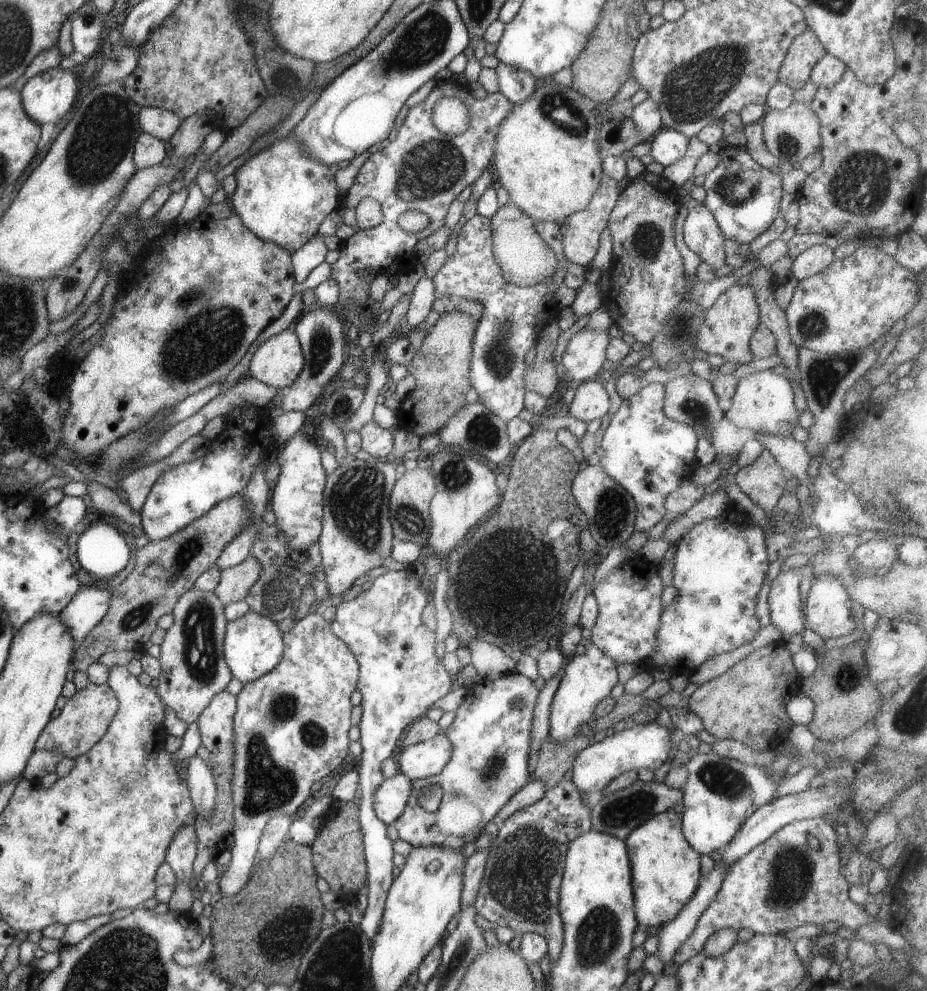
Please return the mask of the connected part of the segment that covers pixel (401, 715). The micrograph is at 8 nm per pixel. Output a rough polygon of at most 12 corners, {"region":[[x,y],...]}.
{"region":[[411,565],[339,603],[329,630],[357,661],[357,824],[373,940],[394,879],[375,816],[405,726],[454,687],[419,618]]}

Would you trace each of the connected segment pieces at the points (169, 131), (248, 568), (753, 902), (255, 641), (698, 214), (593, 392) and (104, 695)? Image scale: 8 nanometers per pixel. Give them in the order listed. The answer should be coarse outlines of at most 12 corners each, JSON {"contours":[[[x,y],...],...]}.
{"contours":[[[141,107],[139,128],[169,142],[179,118],[159,107]],[[251,554],[221,570],[214,592],[222,606],[242,600],[261,572]],[[793,820],[737,859],[672,969],[719,928],[875,922],[838,831]],[[248,610],[227,622],[223,658],[243,684],[283,652],[273,620]],[[692,203],[685,246],[716,270],[723,235],[705,204]],[[603,382],[574,385],[568,416],[588,423],[605,415]],[[88,682],[45,724],[35,752],[87,752],[117,709],[106,682]]]}

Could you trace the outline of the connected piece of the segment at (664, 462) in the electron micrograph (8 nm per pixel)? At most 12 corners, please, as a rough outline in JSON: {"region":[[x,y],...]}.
{"region":[[664,385],[623,399],[595,454],[634,500],[634,532],[698,466]]}

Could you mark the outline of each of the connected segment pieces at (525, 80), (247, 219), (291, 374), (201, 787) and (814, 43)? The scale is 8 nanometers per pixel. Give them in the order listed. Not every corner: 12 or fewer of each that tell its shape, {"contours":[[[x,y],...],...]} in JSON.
{"contours":[[[497,63],[497,88],[518,105],[538,85],[536,78]],[[293,128],[237,167],[233,212],[289,253],[339,192]],[[288,328],[263,340],[248,370],[280,389],[301,372],[303,353]],[[190,756],[185,770],[197,818],[211,816],[216,788],[205,762]],[[814,32],[797,35],[778,68],[792,91],[810,78],[826,50]]]}

